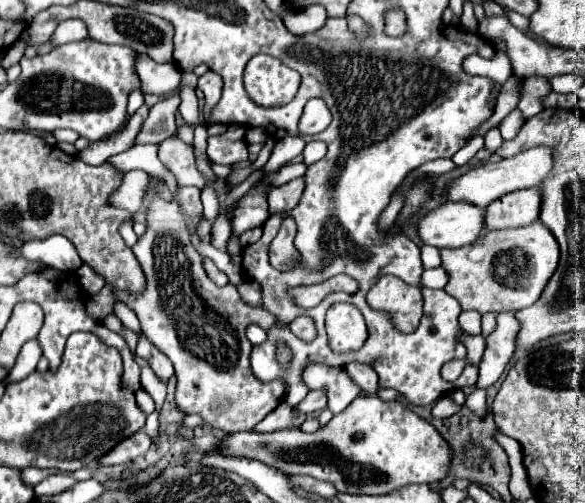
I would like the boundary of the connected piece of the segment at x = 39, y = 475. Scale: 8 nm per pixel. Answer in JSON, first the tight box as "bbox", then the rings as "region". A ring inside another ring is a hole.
{"bbox":[23,468,71,486],"region":[[[25,468],[25,470],[23,470],[23,480],[25,480],[27,484],[35,486],[39,480],[47,478],[49,474],[69,474],[69,476],[71,476],[71,472],[63,472],[63,470],[41,470],[41,468]]]}

